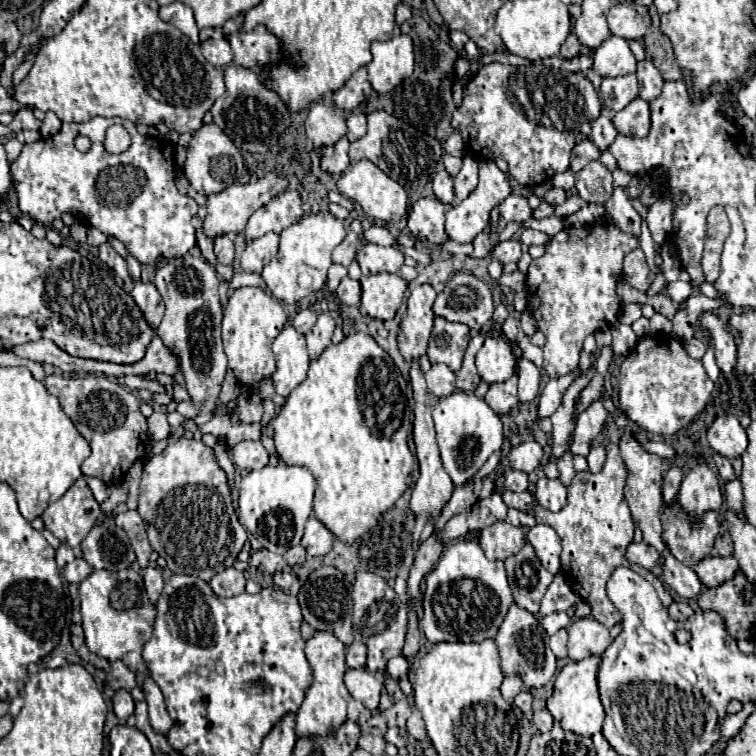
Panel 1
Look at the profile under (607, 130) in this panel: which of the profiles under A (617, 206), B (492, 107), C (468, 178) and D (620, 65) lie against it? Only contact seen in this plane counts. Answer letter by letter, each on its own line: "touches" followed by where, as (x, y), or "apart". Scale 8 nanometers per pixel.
A: apart
B: touches (591, 125)
C: apart
D: apart

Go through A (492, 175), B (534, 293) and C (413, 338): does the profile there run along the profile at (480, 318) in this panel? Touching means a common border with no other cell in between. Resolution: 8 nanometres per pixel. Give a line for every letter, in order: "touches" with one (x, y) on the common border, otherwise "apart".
A: apart
B: apart
C: touches (433, 303)

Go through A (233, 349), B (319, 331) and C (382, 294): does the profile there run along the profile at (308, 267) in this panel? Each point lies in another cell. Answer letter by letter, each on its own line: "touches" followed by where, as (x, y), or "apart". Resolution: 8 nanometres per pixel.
A: touches (276, 298)
B: apart
C: apart

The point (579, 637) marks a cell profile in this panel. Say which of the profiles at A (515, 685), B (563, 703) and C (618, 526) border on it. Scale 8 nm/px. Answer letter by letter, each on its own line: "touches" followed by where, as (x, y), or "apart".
A: apart
B: touches (585, 658)
C: touches (599, 621)

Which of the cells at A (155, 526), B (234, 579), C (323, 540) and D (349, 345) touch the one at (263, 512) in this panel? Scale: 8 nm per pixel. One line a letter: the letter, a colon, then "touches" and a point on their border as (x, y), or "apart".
A: touches (242, 525)
B: apart
C: touches (304, 529)
D: touches (313, 478)

